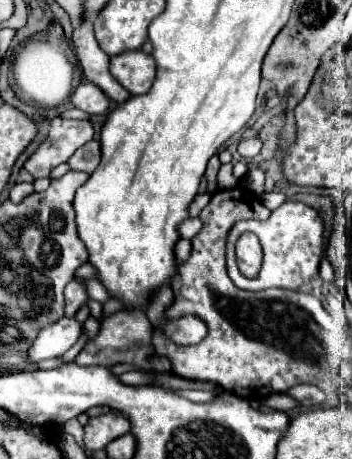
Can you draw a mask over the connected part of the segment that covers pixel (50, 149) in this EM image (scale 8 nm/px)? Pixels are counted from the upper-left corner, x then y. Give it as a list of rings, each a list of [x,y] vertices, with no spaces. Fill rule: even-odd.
[[[53,118],[49,136],[39,144],[39,148],[27,158],[25,170],[33,178],[47,178],[51,168],[67,162],[67,158],[93,140],[93,126],[89,120],[65,120]]]

